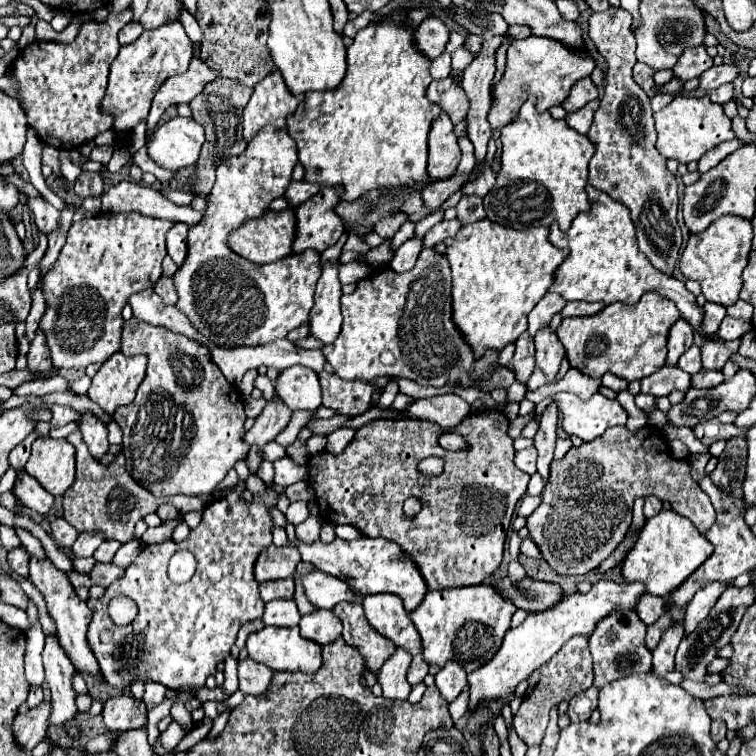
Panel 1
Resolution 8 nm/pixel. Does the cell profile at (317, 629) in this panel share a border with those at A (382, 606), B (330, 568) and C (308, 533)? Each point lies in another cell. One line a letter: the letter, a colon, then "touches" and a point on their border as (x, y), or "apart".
A: apart
B: apart
C: apart

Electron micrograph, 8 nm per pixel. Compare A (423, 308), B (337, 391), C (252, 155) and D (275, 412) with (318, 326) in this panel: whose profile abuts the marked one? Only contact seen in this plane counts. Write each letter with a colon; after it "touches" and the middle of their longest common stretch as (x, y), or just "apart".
A: touches (341, 317)
B: apart
C: touches (314, 295)
D: apart

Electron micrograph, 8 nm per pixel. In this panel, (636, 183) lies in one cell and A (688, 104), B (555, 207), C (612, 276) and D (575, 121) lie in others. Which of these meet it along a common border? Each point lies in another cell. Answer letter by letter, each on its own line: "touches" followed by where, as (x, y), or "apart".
A: touches (655, 138)
B: touches (590, 157)
C: touches (633, 227)
D: touches (593, 118)

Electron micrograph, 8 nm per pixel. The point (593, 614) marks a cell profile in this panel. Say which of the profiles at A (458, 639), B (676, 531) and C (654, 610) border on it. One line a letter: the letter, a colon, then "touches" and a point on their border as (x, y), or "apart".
A: touches (494, 654)
B: touches (635, 582)
C: touches (639, 600)

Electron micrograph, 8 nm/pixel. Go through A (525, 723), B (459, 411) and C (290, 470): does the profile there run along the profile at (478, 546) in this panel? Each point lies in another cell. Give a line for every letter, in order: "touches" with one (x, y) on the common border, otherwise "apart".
A: apart
B: touches (428, 420)
C: touches (308, 471)

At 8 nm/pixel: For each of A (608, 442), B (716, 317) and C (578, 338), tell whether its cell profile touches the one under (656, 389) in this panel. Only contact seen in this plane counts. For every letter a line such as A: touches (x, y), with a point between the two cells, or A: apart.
A: apart
B: apart
C: touches (652, 373)

